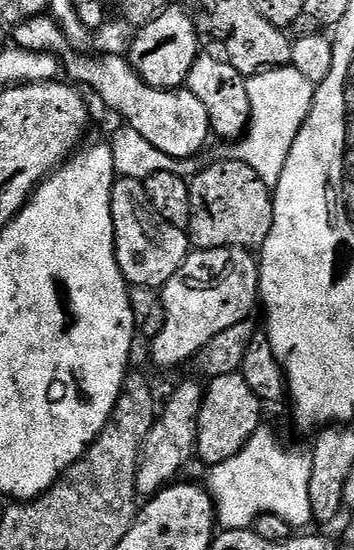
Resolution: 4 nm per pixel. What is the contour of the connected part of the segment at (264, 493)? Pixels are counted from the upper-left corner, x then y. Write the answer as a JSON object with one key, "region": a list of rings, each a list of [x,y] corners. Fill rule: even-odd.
{"region":[[[263,426],[252,434],[252,438],[236,454],[236,458],[228,458],[228,462],[223,464],[209,465],[204,481],[204,487],[210,494],[210,500],[214,503],[214,515],[219,529],[231,532],[241,528],[250,528],[259,516],[275,516],[284,518],[291,529],[302,530],[306,523],[314,520],[312,506],[308,498],[308,478],[310,477],[310,462],[307,453],[293,452],[290,448],[285,448],[278,441],[278,436],[269,426]]]}

